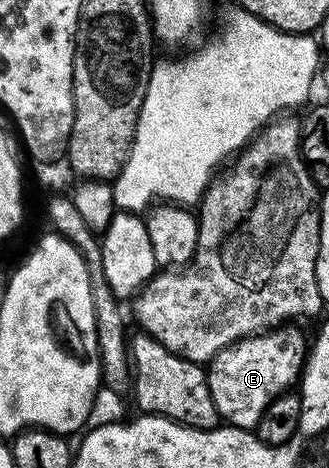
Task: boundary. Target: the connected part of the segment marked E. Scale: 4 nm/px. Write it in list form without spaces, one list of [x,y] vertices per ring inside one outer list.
[[[284,325],[251,335],[221,349],[221,353],[206,364],[209,393],[224,424],[253,429],[261,421],[261,413],[265,413],[267,406],[300,382],[307,361],[309,339],[295,327],[298,326]]]

